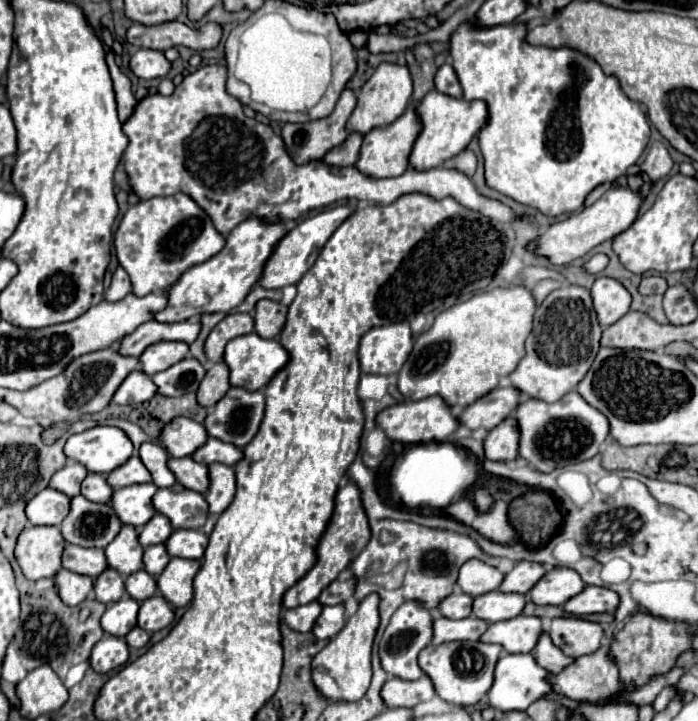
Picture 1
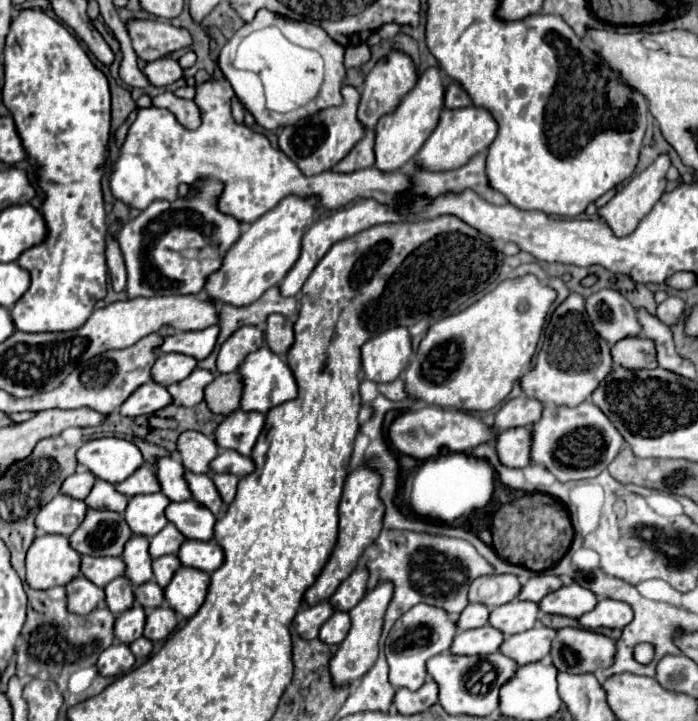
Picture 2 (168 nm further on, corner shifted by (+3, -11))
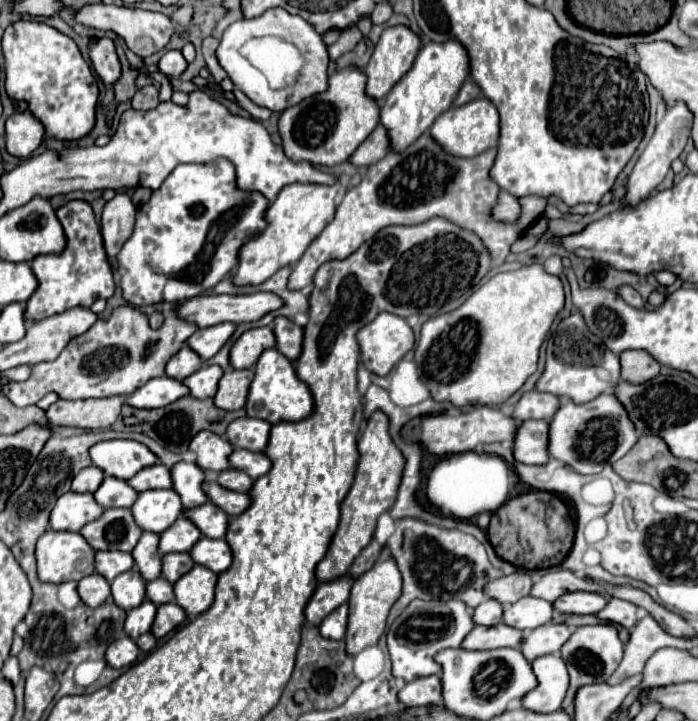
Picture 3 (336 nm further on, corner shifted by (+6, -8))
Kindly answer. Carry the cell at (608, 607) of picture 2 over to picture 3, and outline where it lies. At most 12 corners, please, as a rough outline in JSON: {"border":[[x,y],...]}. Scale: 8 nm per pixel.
{"border":[[612,597],[596,617],[630,629],[636,623],[636,605]]}

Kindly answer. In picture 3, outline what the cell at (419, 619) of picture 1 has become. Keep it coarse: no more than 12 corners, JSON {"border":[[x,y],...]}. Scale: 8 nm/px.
{"border":[[414,599],[388,629],[392,675],[440,675],[472,627],[460,601]]}

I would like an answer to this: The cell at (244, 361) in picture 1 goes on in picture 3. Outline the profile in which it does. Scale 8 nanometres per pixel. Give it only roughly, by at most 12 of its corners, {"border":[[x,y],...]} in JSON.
{"border":[[280,351],[254,365],[246,415],[300,421],[312,395]]}

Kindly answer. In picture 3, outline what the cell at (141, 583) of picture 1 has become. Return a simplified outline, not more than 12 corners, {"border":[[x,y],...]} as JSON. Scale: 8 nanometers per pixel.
{"border":[[164,577],[146,583],[146,599],[154,605],[174,601]]}

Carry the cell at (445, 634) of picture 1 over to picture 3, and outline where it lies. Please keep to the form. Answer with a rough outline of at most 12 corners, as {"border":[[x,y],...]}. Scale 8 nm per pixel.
{"border":[[506,623],[476,625],[462,649],[520,647],[522,633]]}

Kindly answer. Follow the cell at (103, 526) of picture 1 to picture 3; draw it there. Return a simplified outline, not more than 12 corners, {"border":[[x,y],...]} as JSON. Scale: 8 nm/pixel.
{"border":[[130,509],[78,531],[94,551],[132,551],[142,529]]}

